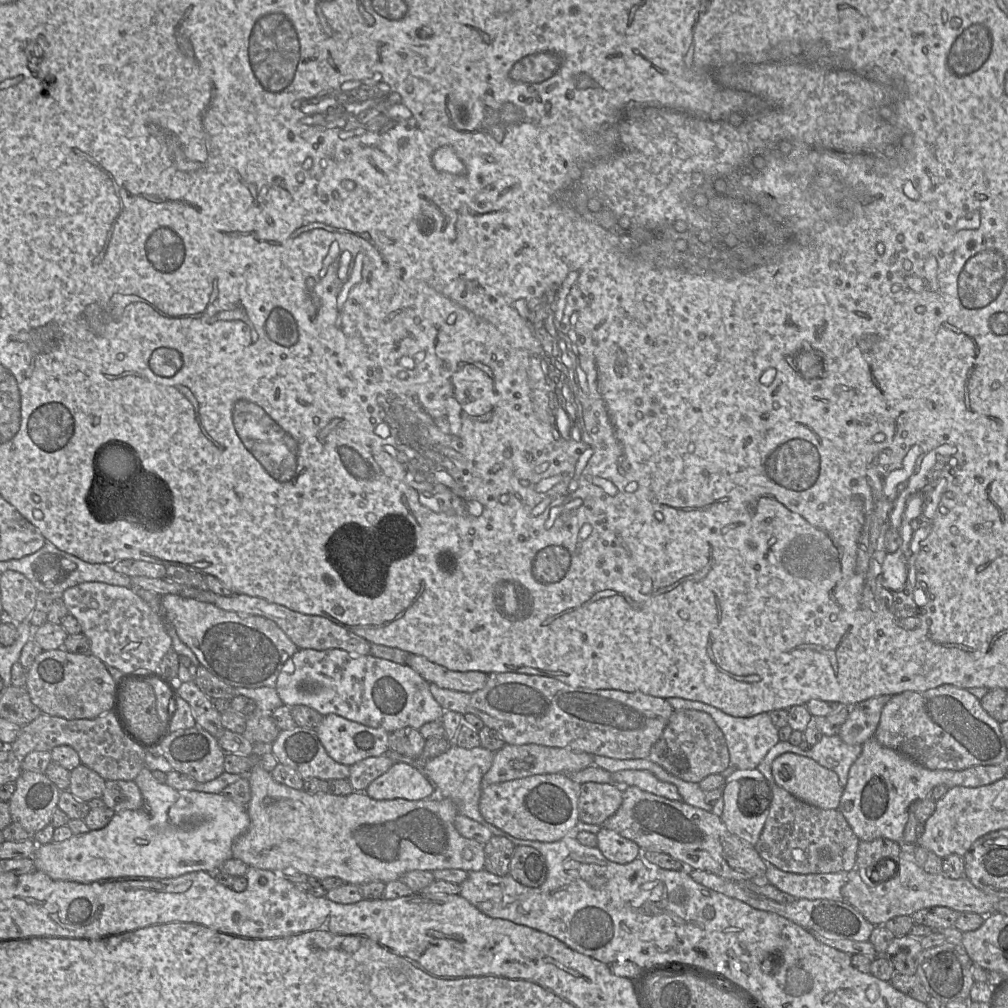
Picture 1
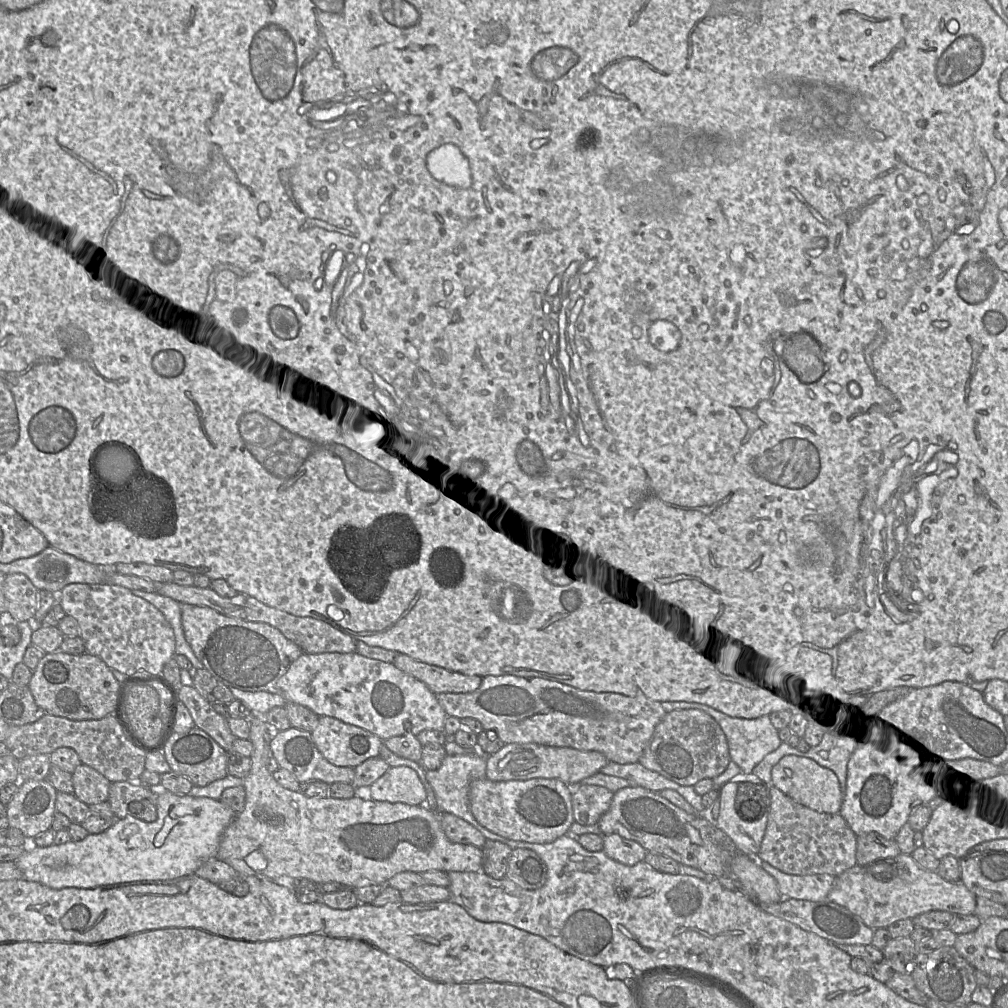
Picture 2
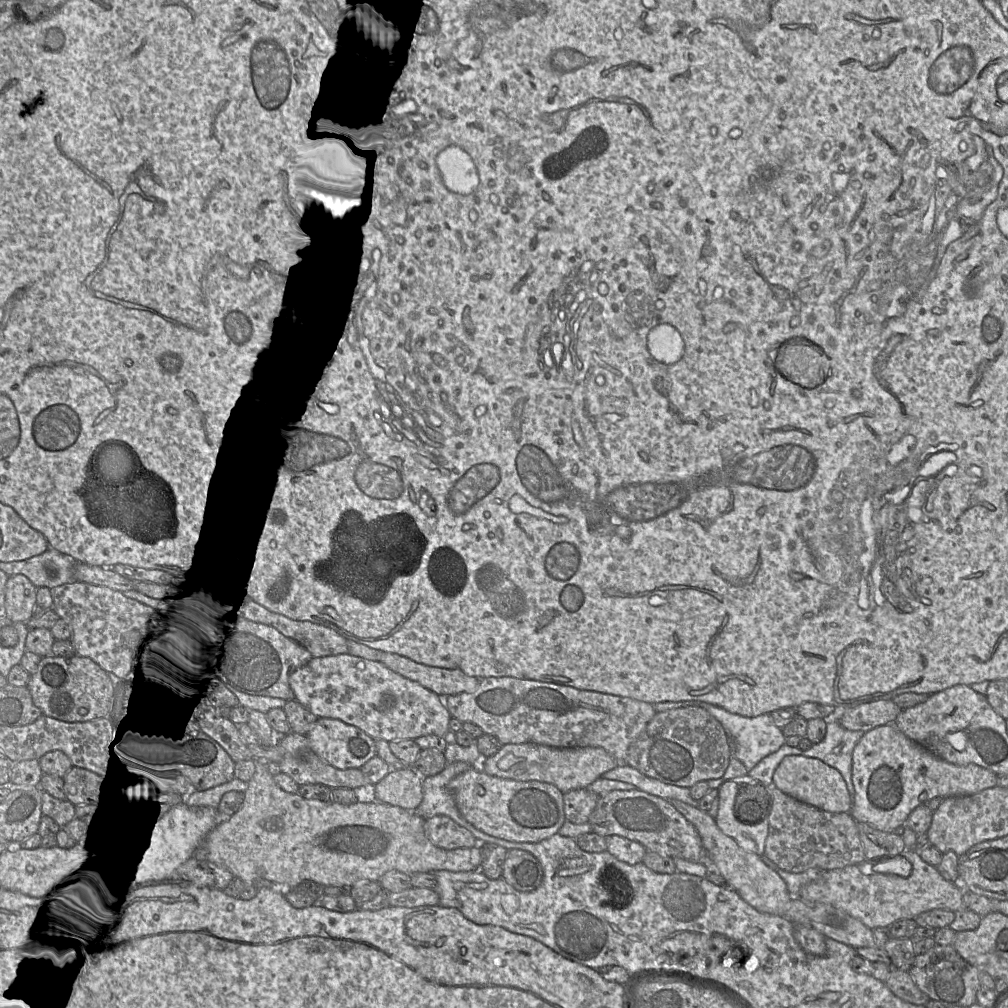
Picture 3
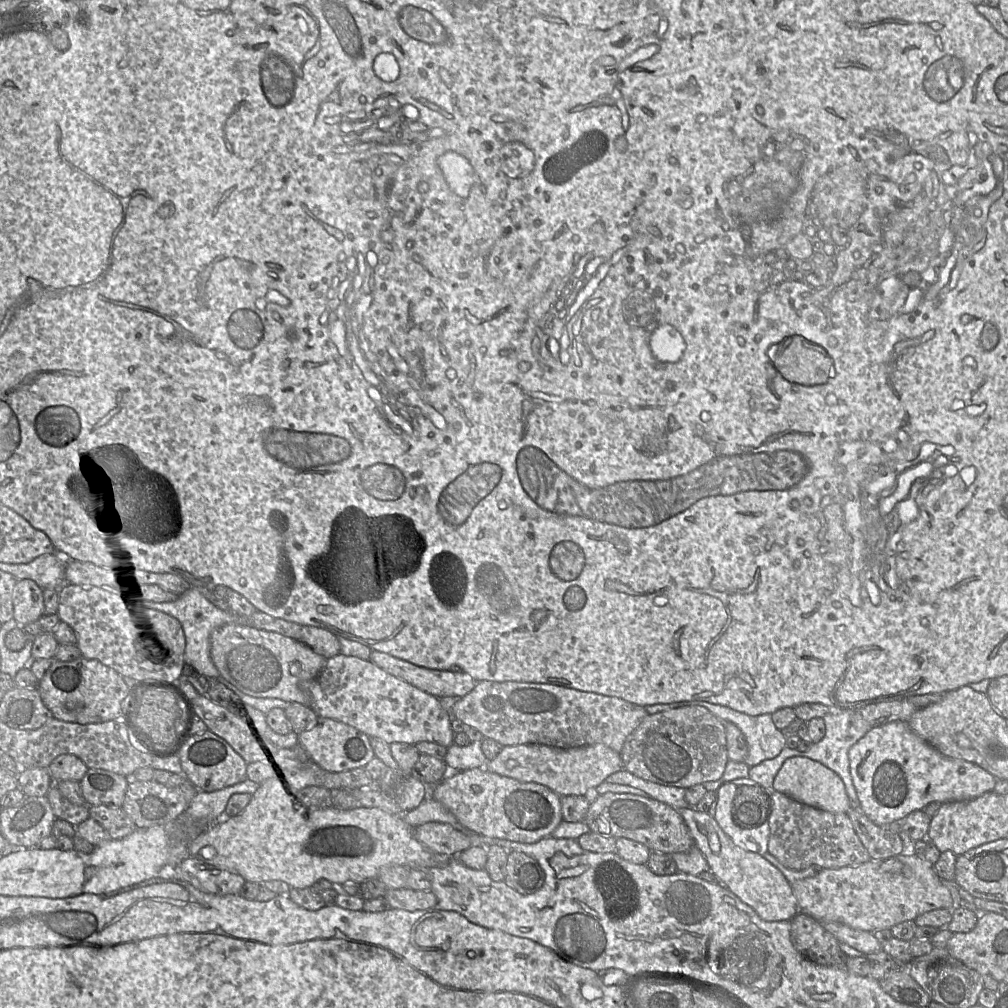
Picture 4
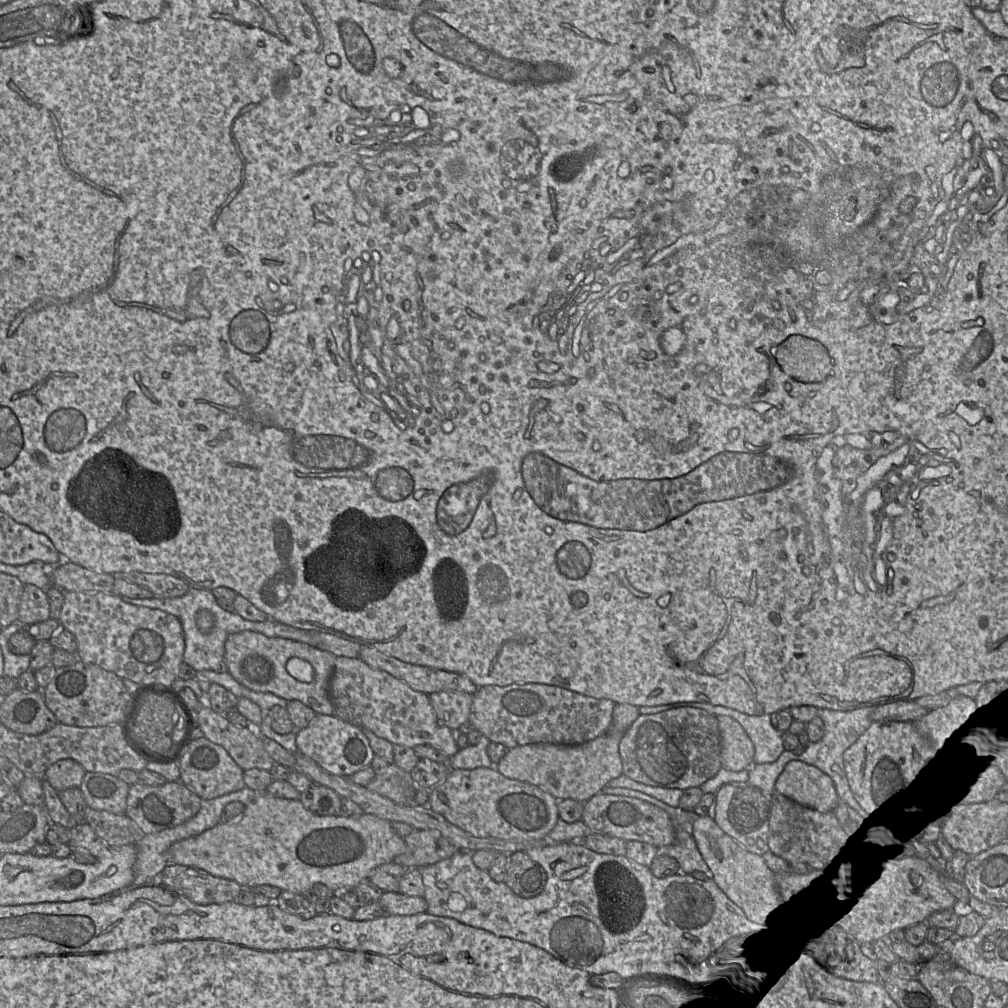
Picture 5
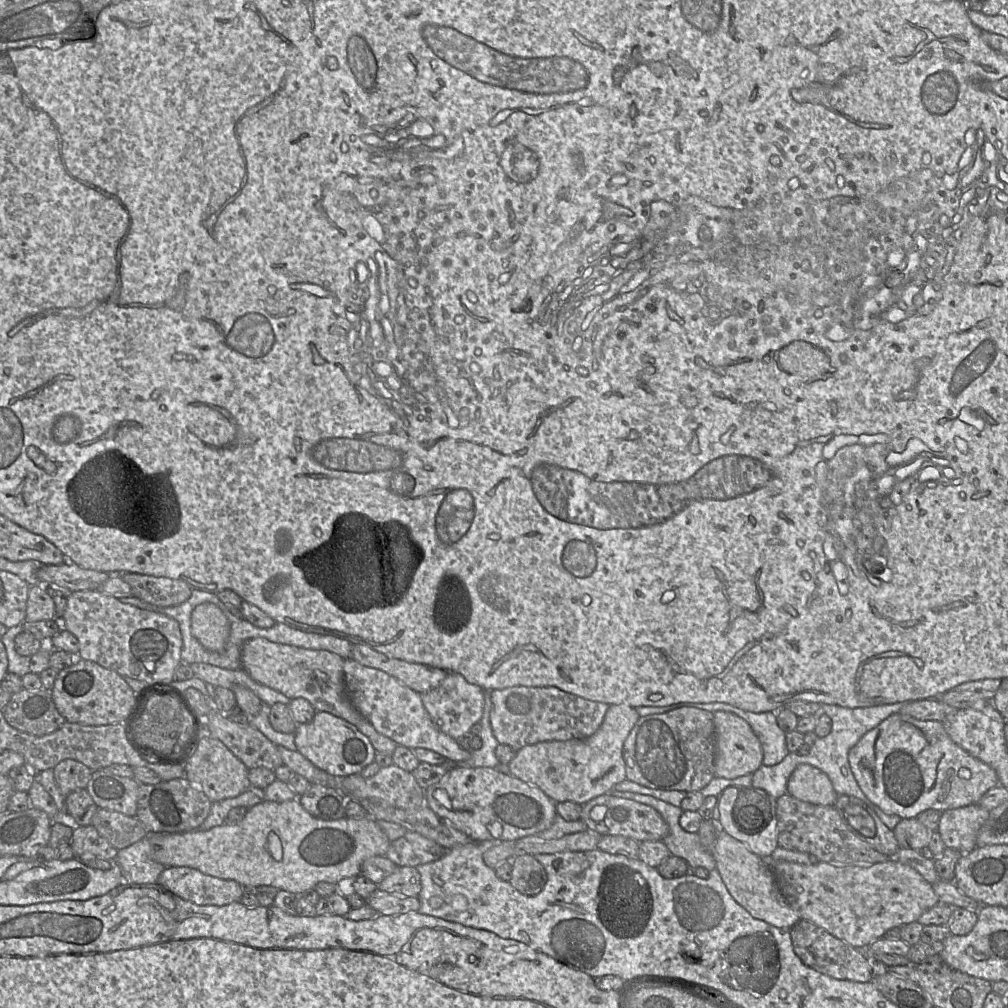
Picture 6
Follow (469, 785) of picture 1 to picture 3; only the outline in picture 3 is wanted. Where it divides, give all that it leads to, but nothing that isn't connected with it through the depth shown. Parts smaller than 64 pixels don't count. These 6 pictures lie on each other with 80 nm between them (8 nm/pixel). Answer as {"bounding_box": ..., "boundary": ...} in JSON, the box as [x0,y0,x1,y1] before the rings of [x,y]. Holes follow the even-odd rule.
{"bounding_box":[414,761,499,844],"boundary":[[[463,761],[448,763],[440,773],[424,778],[423,800],[414,812],[425,820],[438,815],[448,816],[458,825],[470,831],[479,843],[494,844],[494,839],[499,838],[490,836],[467,822],[461,816],[454,796],[447,787],[454,777],[475,767],[479,765],[471,765]]]}

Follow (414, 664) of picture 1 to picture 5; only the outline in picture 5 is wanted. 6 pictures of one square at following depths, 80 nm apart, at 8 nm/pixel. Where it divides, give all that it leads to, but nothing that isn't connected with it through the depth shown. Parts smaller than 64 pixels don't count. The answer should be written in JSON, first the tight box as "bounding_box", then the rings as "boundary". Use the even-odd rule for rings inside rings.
{"bounding_box":[359,645,479,695],"boundary":[[[362,645],[359,658],[370,667],[386,671],[413,690],[427,695],[441,691],[459,691],[474,695],[479,688],[465,675],[403,662],[374,647]]]}

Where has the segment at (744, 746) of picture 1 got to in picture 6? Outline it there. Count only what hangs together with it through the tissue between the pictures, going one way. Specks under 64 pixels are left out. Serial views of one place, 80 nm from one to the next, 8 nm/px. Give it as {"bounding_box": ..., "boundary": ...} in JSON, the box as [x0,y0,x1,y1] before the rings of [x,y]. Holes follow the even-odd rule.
{"bounding_box":[636,702,789,766],"boundary":[[[678,702],[658,707],[636,707],[636,710],[640,716],[647,716],[650,714],[662,714],[680,707],[695,707],[711,711],[712,713],[726,711],[745,720],[761,743],[763,751],[762,764],[764,766],[773,766],[780,763],[789,753],[785,742],[786,733],[777,724],[776,712],[753,713],[720,702]]]}

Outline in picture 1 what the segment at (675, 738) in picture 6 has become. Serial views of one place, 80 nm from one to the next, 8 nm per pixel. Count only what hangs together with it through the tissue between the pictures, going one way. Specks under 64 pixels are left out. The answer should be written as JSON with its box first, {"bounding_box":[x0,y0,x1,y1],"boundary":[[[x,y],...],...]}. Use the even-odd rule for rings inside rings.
{"bounding_box":[648,709,730,783],"boundary":[[[691,709],[674,710],[648,758],[670,774],[694,783],[710,774],[721,774],[730,765],[727,744],[720,728],[709,714]]]}

